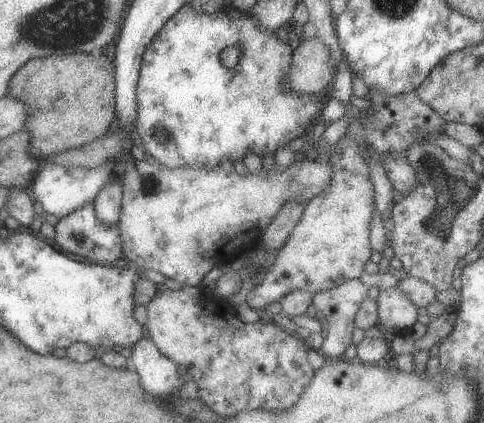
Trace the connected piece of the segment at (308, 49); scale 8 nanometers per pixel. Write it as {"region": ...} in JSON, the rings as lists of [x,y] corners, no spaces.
{"region":[[[316,36],[303,39],[292,52],[288,83],[295,92],[322,94],[335,73],[326,44]]]}

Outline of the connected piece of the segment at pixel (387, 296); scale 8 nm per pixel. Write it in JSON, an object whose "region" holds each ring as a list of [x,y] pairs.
{"region":[[[395,287],[380,291],[374,302],[379,326],[387,330],[387,337],[410,333],[417,320],[417,307]]]}

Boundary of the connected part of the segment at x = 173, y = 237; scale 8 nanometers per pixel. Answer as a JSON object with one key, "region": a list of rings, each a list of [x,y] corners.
{"region":[[[331,146],[317,147],[316,149],[306,149],[304,148],[304,156],[307,158],[299,160],[294,160],[286,168],[278,167],[274,164],[273,170],[265,172],[264,169],[260,169],[256,174],[252,174],[247,170],[247,172],[241,176],[235,172],[231,174],[226,174],[221,165],[213,169],[207,169],[205,166],[203,168],[193,168],[193,167],[179,167],[170,169],[161,166],[159,163],[155,162],[153,164],[148,164],[144,159],[142,160],[132,160],[123,168],[120,172],[120,187],[122,192],[122,199],[120,204],[120,215],[118,218],[117,228],[121,239],[121,250],[122,257],[127,258],[129,262],[132,262],[133,266],[138,266],[140,269],[153,269],[160,272],[165,278],[172,278],[173,280],[180,282],[182,286],[185,287],[195,287],[200,284],[201,278],[207,274],[207,271],[212,266],[224,265],[227,266],[228,262],[235,260],[241,254],[247,252],[253,248],[253,246],[258,246],[260,243],[260,233],[269,224],[269,221],[274,218],[274,214],[288,201],[291,199],[297,199],[303,206],[310,199],[313,198],[318,192],[321,192],[329,182],[330,177],[330,164],[328,163],[328,152]]]}

